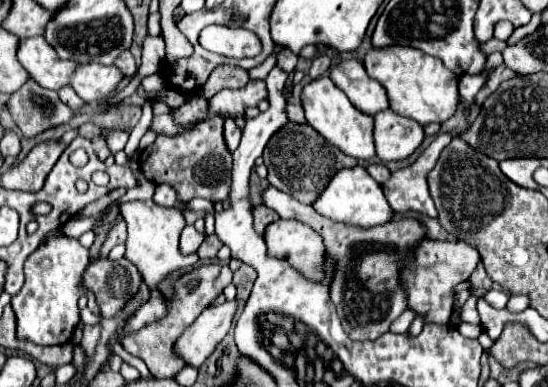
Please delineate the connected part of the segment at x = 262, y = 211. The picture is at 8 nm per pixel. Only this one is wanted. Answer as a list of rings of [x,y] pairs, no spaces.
[[[265,205],[255,206],[255,211],[252,211],[254,218],[254,228],[259,233],[263,233],[263,229],[265,229],[265,225],[269,225],[269,223],[273,223],[273,221],[277,221],[279,219],[279,215],[275,213],[275,211],[271,211],[271,209],[267,209]]]

